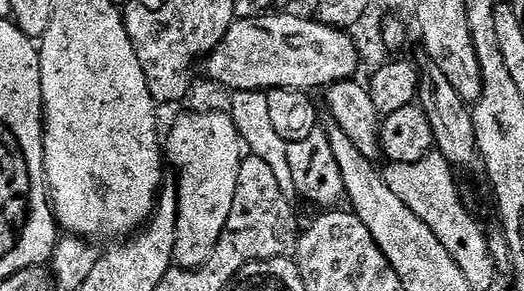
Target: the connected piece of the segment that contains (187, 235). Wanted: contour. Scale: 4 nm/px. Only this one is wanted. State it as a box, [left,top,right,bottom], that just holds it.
[165,112,237,269]

